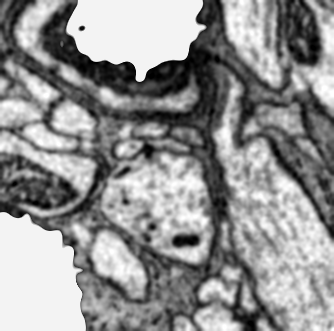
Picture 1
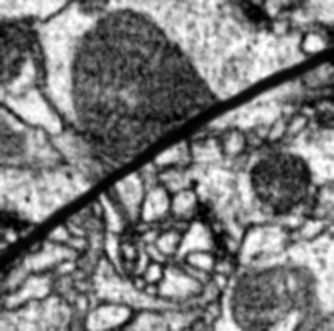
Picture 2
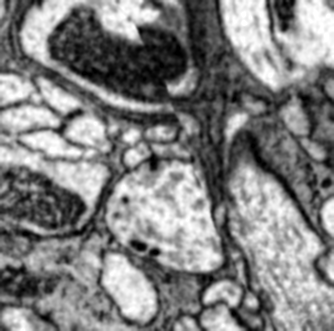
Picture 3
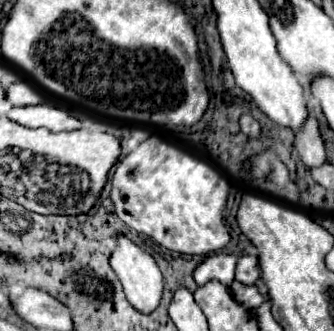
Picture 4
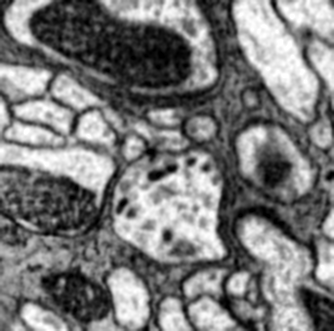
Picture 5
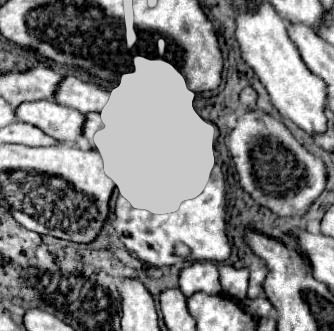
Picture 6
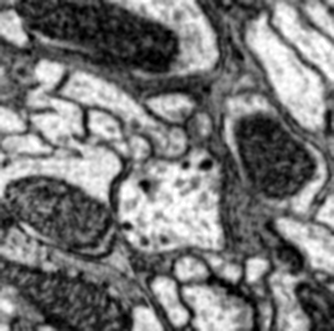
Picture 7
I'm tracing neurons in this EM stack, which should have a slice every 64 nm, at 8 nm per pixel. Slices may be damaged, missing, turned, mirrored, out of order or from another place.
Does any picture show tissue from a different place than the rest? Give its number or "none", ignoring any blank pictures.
2

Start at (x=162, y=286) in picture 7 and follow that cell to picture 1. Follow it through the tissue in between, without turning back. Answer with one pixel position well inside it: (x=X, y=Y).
(x=182, y=327)

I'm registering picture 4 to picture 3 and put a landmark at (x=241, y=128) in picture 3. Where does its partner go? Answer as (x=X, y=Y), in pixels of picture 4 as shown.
(x=244, y=156)

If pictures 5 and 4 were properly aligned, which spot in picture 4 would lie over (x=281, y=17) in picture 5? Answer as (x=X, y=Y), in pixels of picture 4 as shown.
(x=274, y=34)

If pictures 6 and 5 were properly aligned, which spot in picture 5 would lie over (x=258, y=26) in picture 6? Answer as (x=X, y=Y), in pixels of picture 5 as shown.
(x=259, y=21)

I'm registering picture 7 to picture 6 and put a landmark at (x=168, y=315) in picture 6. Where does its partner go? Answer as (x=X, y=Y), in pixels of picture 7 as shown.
(x=164, y=307)

